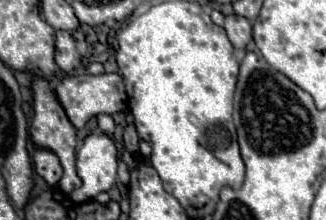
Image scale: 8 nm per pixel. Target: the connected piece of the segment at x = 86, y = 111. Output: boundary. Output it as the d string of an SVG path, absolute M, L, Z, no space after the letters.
M80 74L80 76L68 76L56 82L54 86L56 96L60 98L62 108L66 110L70 122L76 128L82 128L88 118L98 116L98 114L114 114L114 112L122 112L126 110L126 90L124 90L124 82L120 74L100 74L100 76L92 76L92 74Z

